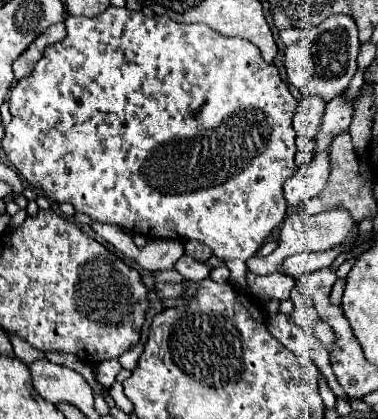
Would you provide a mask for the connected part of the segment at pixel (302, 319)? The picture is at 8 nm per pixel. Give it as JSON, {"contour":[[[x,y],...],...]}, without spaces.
{"contour":[[[291,289],[291,301],[295,303],[295,313],[291,315],[293,323],[297,323],[303,329],[311,329],[311,325],[317,319],[317,311],[311,305],[309,297],[303,297],[303,293],[299,293],[299,289]]]}

